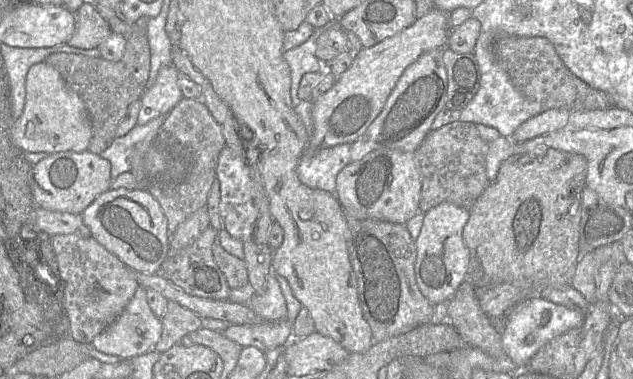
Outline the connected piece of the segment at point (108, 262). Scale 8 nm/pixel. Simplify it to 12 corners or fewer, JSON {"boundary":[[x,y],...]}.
{"boundary":[[53,236],[70,337],[90,344],[140,286],[94,237]]}

